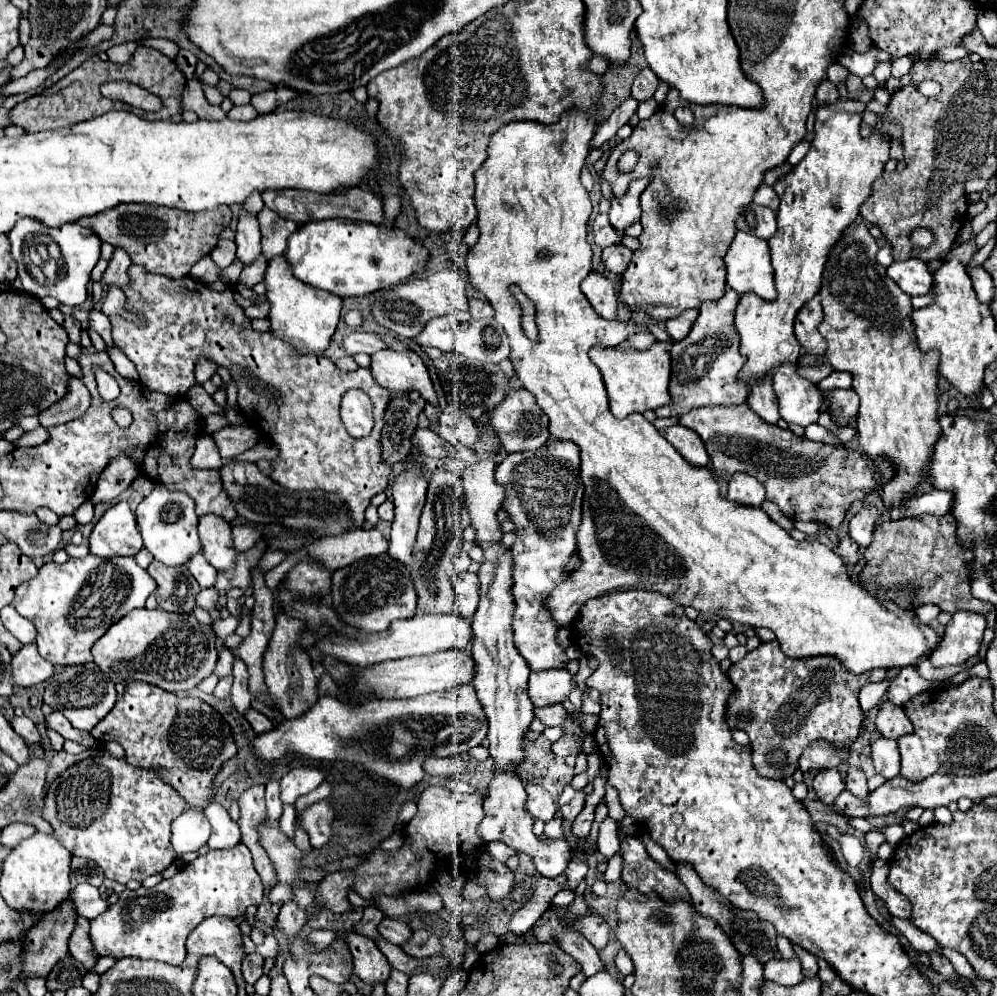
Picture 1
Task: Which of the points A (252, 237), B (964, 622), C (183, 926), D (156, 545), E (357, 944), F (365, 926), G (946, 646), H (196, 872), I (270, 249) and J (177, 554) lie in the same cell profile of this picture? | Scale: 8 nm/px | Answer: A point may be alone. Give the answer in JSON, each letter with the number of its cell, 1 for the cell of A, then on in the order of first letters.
{"A":1,"B":2,"C":3,"D":4,"E":5,"F":6,"G":2,"H":3,"I":7,"J":4}

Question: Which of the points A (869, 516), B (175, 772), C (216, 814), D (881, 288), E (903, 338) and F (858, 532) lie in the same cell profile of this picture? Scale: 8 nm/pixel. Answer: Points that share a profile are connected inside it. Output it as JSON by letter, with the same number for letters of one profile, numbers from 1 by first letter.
{"A":1,"B":2,"C":3,"D":4,"E":4,"F":1}

